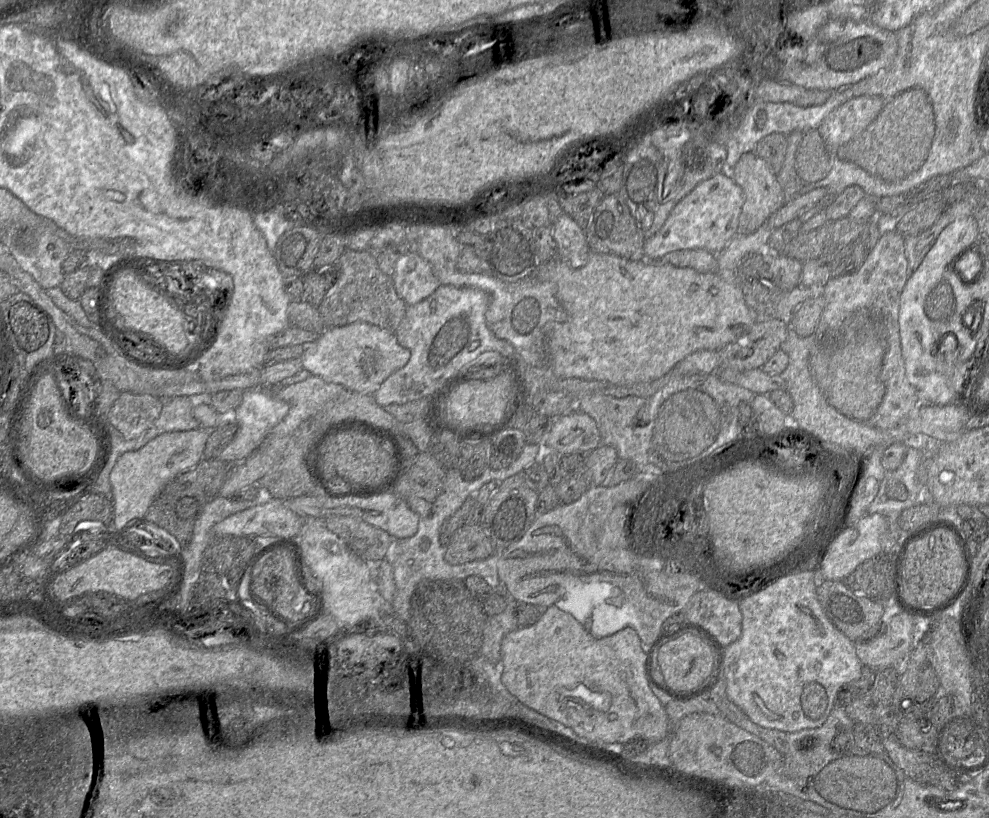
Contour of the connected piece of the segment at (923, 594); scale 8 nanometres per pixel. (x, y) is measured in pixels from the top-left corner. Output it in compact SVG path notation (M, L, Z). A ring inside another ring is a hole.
M938 528L907 547L900 572L901 595L906 602L916 606L936 606L955 593L962 582L964 571L964 559L953 533Z

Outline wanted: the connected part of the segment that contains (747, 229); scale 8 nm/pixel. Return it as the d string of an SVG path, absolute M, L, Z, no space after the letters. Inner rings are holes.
M753 152L744 153L733 168L732 179L742 188L745 201L739 216L737 234L748 235L755 232L768 218L784 204L784 193L765 160Z

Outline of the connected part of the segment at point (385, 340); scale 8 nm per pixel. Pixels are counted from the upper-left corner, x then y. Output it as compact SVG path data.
M303 300L290 302L288 319L289 325L321 333L315 341L302 344L303 369L327 382L343 385L347 390L374 394L392 373L408 363L411 356L410 350L399 344L394 331L368 322L326 327L318 306Z

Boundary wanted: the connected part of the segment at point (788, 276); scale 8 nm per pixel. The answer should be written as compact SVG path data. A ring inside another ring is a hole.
M769 241L764 249L750 253L762 254L765 262L771 267L776 284L784 291L790 291L799 285L803 262L775 251L769 246Z

